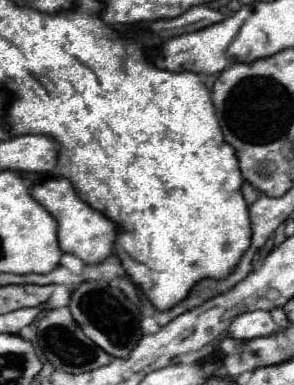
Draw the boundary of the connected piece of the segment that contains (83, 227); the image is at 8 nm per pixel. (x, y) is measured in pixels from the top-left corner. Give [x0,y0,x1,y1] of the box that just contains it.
[32,177,118,265]

